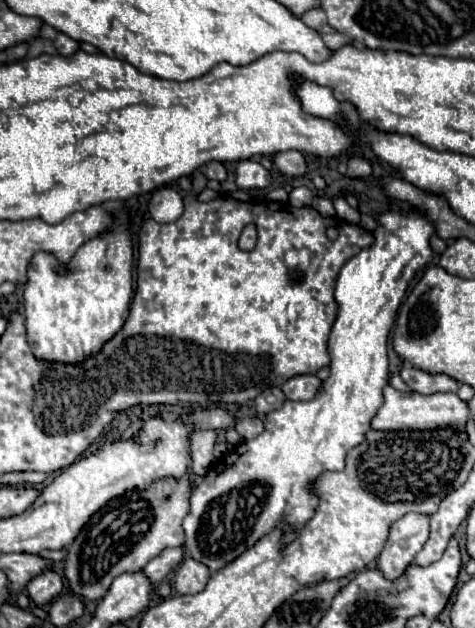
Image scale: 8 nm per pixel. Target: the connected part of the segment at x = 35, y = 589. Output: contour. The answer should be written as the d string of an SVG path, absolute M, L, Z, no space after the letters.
M47 569L45 573L33 577L29 583L27 583L27 593L29 597L37 603L37 605L43 605L43 603L49 603L53 597L57 597L63 589L63 579L59 573Z

